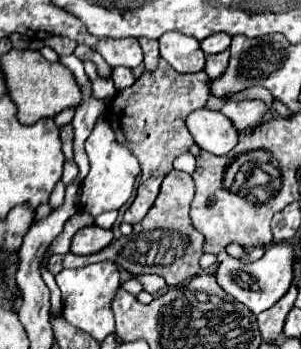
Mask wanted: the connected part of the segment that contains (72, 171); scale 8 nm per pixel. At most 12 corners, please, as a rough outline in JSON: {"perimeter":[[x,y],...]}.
{"perimeter":[[65,161],[61,181],[65,185],[77,179],[79,169],[75,161]]}

